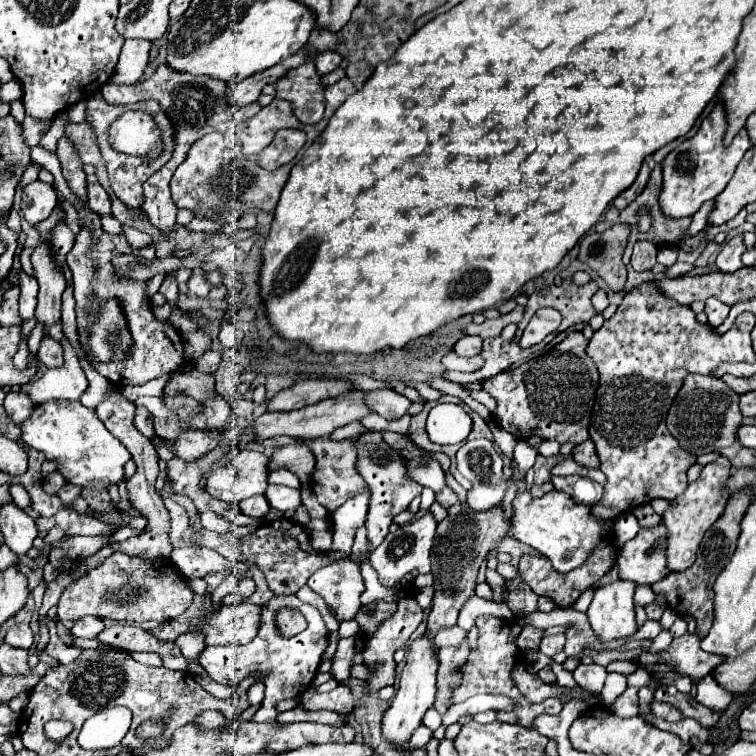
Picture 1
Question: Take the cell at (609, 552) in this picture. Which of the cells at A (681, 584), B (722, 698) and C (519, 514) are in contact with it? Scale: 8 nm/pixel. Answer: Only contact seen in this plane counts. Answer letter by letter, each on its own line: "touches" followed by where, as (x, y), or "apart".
A: apart
B: apart
C: touches (578, 565)

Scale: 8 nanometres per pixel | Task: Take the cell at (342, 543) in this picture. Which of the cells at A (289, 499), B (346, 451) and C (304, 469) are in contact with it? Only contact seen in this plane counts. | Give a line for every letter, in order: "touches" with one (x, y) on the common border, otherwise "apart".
A: apart
B: touches (347, 499)
C: apart

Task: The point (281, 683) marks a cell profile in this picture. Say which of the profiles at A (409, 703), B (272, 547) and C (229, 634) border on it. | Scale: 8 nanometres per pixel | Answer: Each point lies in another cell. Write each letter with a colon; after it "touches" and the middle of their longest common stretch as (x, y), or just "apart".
A: apart
B: touches (285, 595)
C: touches (238, 643)

